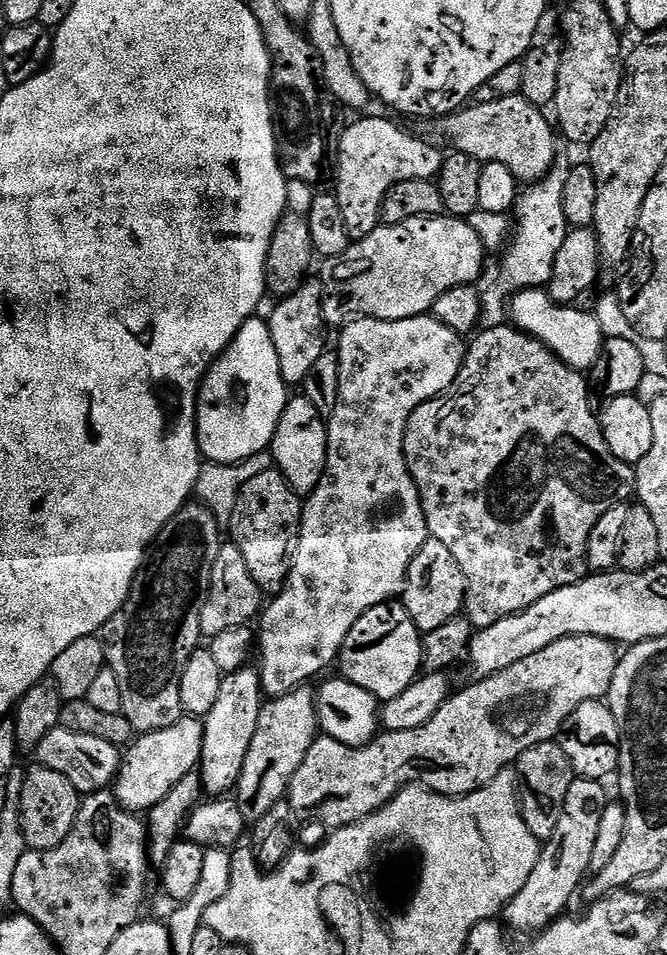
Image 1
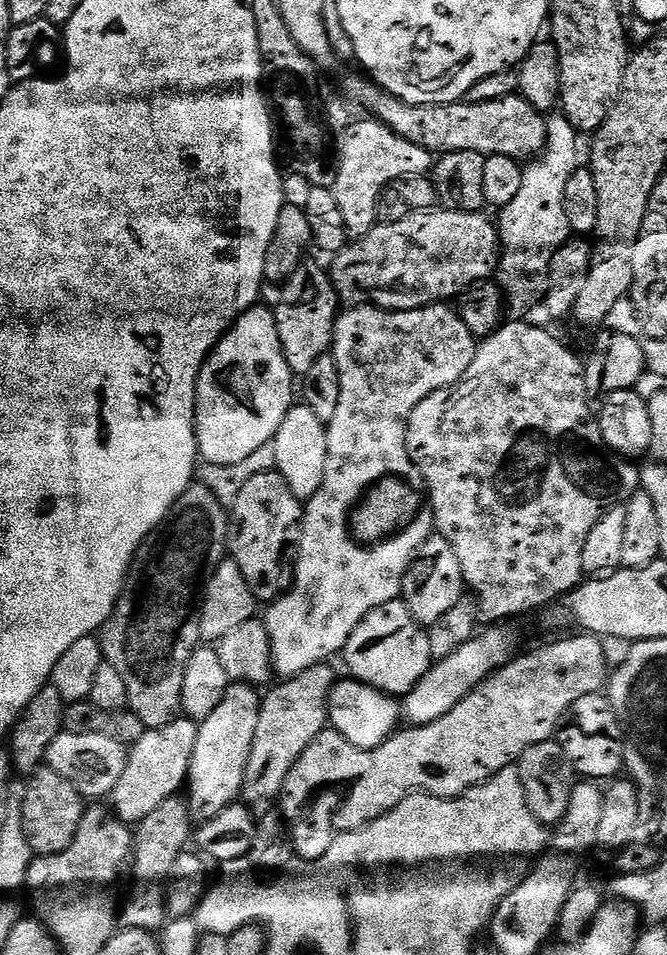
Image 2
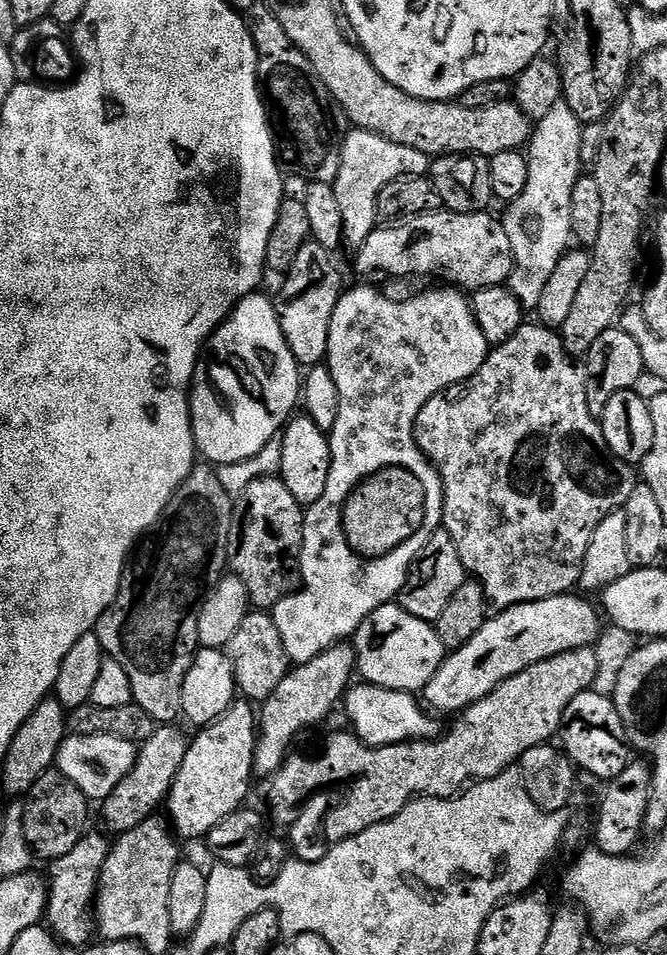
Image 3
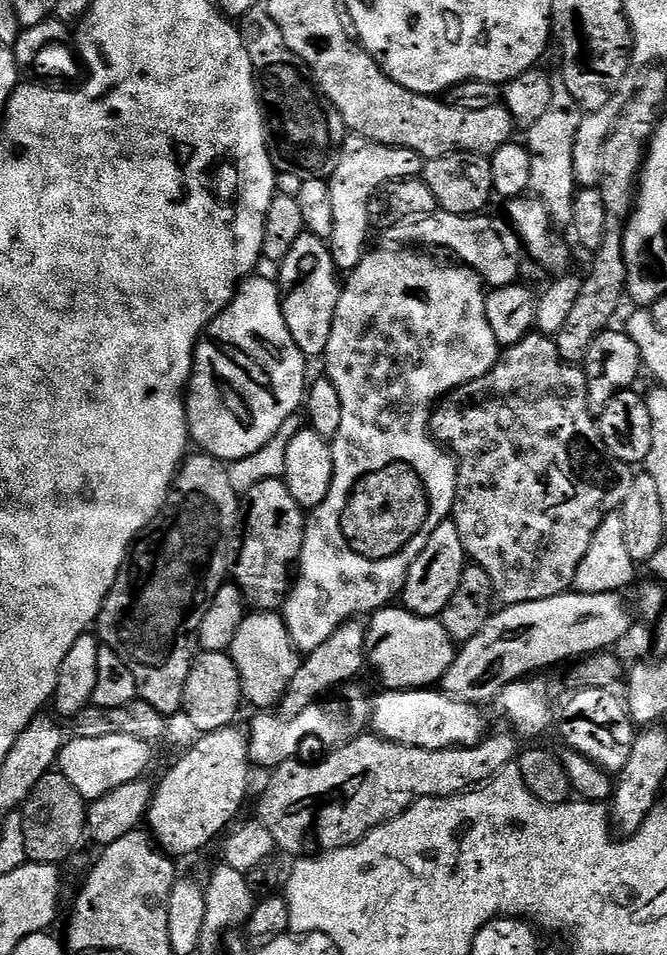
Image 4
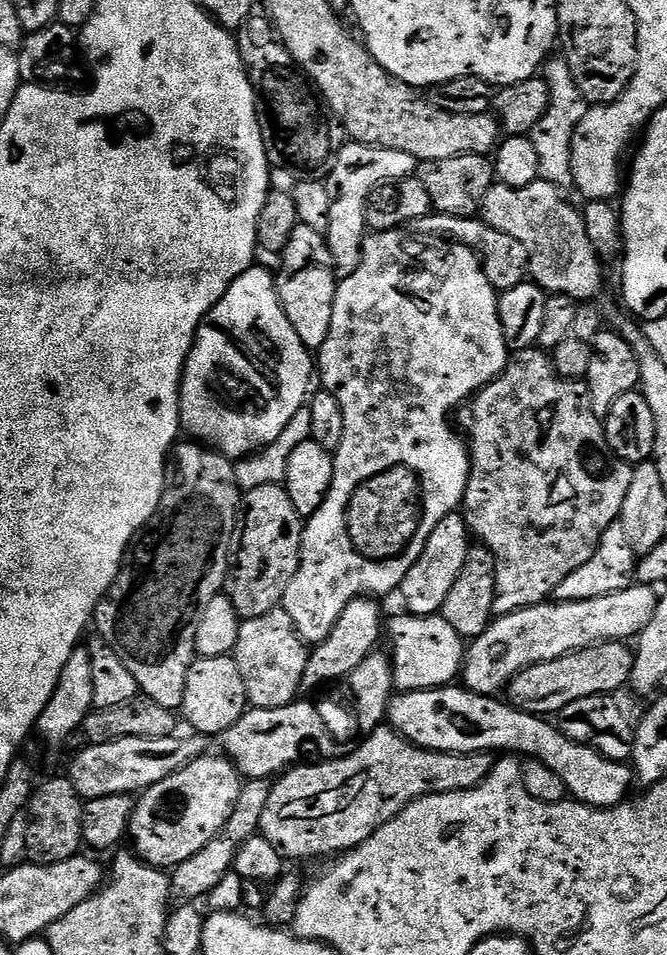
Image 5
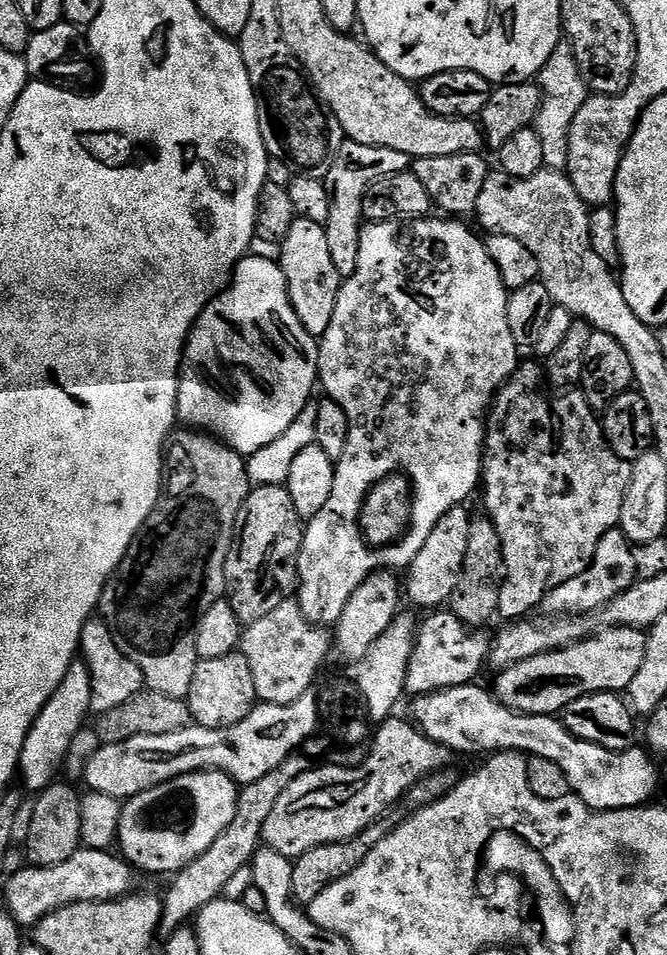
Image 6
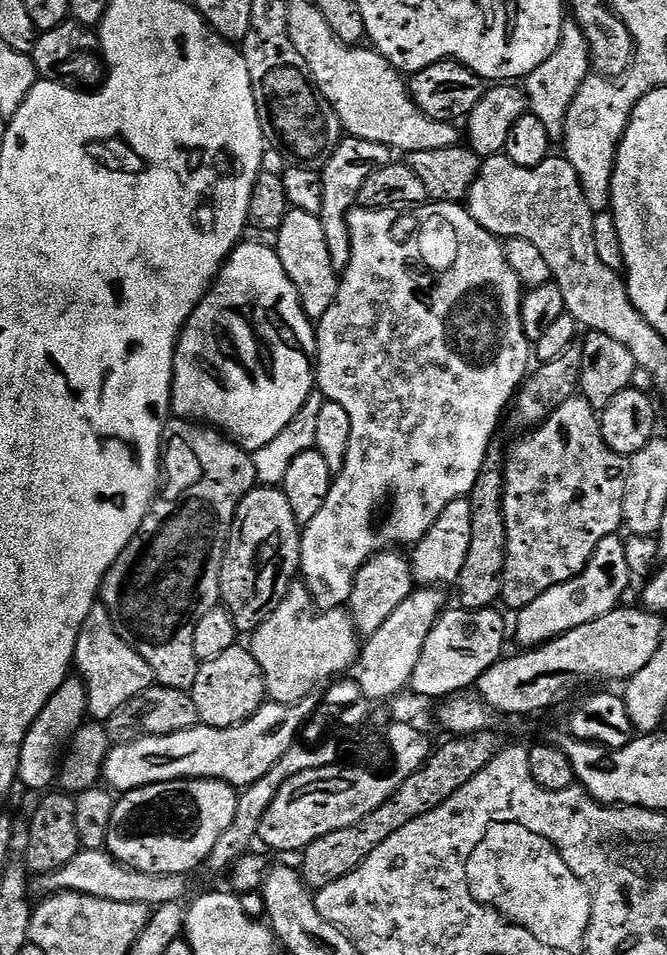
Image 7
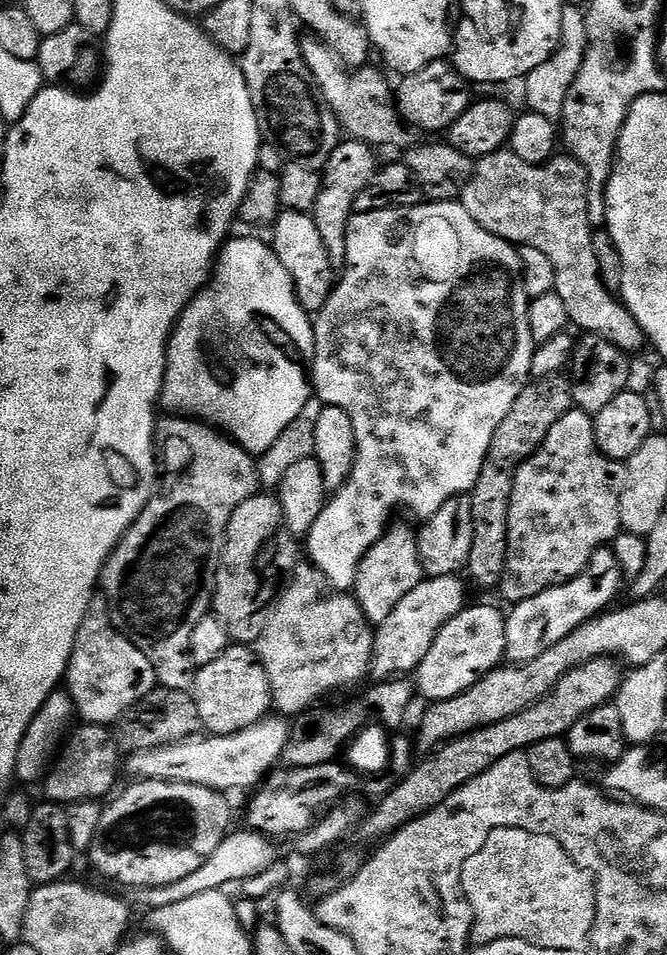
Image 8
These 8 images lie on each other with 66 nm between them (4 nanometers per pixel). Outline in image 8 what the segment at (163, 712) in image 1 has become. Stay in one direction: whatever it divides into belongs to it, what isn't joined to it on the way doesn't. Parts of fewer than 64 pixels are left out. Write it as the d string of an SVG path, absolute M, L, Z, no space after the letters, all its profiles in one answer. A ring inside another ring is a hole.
M191 418L164 419L161 419L156 425L158 456L162 461L163 475L165 472L168 476L176 477L173 478L172 485L161 496L160 493L153 495L152 499L148 501L147 506L142 510L142 514L138 514L136 521L130 525L127 534L120 540L120 545L112 551L108 561L104 563L102 595L108 601L108 611L112 614L112 625L123 636L130 638L130 642L134 642L134 646L138 646L138 650L142 650L142 654L146 654L146 658L150 658L150 666L154 666L159 687L191 692L194 686L197 666L192 661L192 655L190 655L190 637L194 635L194 630L198 626L198 622L202 622L202 618L213 611L212 599L216 593L216 575L218 574L218 566L220 565L220 556L224 553L224 542L228 539L230 518L234 514L234 510L238 510L238 506L242 506L242 502L246 502L246 498L257 495L258 489L261 487L260 470L253 453L240 447L235 440L229 438L225 433Z

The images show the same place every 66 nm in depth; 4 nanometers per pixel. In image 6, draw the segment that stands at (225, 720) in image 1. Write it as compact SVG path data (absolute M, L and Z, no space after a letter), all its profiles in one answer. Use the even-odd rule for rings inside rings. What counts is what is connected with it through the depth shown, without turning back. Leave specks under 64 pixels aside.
M211 770L191 772L137 796L129 796L120 809L116 835L119 851L123 859L141 873L175 874L194 862L198 854L206 854L206 850L214 846L214 838L218 838L234 819L239 797L236 781L225 772Z

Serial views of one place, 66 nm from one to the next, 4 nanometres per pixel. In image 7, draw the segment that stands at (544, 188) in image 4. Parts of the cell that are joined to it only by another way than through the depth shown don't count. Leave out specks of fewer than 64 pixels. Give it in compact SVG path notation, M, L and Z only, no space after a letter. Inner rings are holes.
M568 18L562 26L562 34L559 36L559 44L554 54L546 63L538 66L538 69L525 77L524 89L528 95L528 106L531 115L538 118L547 130L547 134L554 142L561 141L564 135L566 114L569 113L573 98L584 80L591 73L591 60L589 58L588 43L585 34L575 19Z

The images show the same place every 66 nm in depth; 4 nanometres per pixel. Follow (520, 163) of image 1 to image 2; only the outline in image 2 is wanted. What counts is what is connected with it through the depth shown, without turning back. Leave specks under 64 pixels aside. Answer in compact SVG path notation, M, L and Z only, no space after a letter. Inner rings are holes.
M363 75L348 80L348 96L360 108L365 108L369 117L375 118L398 134L406 142L414 142L433 154L474 150L485 158L505 156L521 162L531 161L543 150L547 142L546 120L520 95L502 98L498 102L470 104L407 104L372 83Z

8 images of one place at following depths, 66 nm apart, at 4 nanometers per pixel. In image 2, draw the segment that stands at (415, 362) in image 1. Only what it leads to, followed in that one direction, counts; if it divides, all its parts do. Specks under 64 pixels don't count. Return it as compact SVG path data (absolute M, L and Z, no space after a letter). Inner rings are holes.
M441 302L432 304L429 308L406 310L405 312L386 312L383 308L373 308L371 304L362 304L349 307L337 315L330 355L334 358L338 370L340 397L338 398L338 410L334 414L332 423L327 425L328 457L326 458L326 474L322 478L322 486L318 490L318 494L314 494L314 498L310 498L304 504L304 525L300 535L300 547L294 556L292 586L279 600L269 603L267 605L268 613L262 616L262 623L268 631L270 640L272 671L277 677L297 676L302 674L302 670L310 670L310 666L331 661L333 659L331 656L335 652L336 655L343 653L350 634L354 634L354 626L358 626L358 622L362 622L362 618L366 618L366 614L370 614L370 610L397 599L401 595L404 587L404 575L408 572L408 566L416 557L416 551L420 549L433 531L432 516L420 516L420 520L416 520L416 524L412 524L412 528L408 528L408 536L400 536L400 540L392 540L392 544L384 544L384 548L376 548L376 552L360 552L360 548L356 548L356 544L352 544L352 540L348 540L348 532L344 532L344 512L348 512L348 504L352 504L352 500L356 500L356 492L360 492L360 488L364 488L364 484L368 484L368 480L376 480L376 476L380 476L380 472L404 472L404 476L420 476L419 470L416 469L414 462L408 457L408 451L406 450L406 426L410 414L414 410L414 406L418 406L418 402L422 402L422 398L430 398L430 394L434 394L440 388L448 388L462 379L466 374L466 370L470 370L470 362L474 362L474 354L478 343L477 337L472 336L470 330L466 330L466 322L462 322L459 311L455 307L448 307L452 306Z

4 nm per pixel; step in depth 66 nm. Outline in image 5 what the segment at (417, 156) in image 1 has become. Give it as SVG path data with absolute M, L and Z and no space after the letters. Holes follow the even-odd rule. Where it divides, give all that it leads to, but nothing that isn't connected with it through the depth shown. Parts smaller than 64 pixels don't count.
M355 142L345 143L344 149L331 161L332 173L326 176L330 190L330 226L326 233L328 249L332 262L336 265L341 277L354 274L354 270L364 257L364 237L368 223L366 222L366 202L370 194L379 184L388 180L401 180L416 175L417 161L410 154L402 154L402 150L390 150L382 146L370 146Z

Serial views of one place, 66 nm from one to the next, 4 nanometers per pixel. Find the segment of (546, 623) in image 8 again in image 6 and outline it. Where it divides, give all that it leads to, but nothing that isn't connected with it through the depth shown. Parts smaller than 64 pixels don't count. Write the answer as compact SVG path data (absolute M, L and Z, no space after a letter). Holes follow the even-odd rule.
M614 527L598 542L598 550L594 554L592 564L578 578L570 578L570 582L562 582L552 593L544 599L543 611L548 611L547 615L552 618L571 618L573 616L586 616L589 614L599 613L606 605L618 598L628 587L636 583L636 571L634 570L634 554L632 553L633 545L629 544L619 527Z

